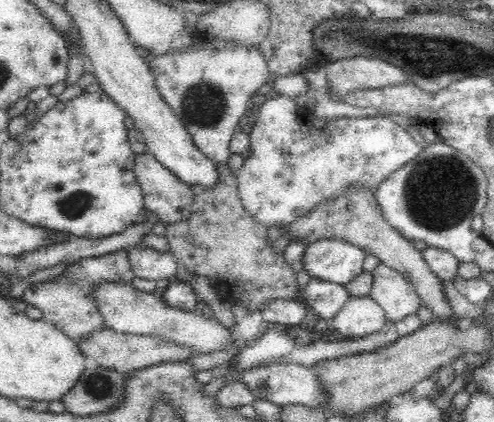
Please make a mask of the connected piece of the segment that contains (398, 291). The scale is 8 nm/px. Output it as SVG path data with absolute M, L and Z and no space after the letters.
M382 263L372 271L369 296L384 310L387 321L401 320L416 313L421 301L417 291L399 271Z

